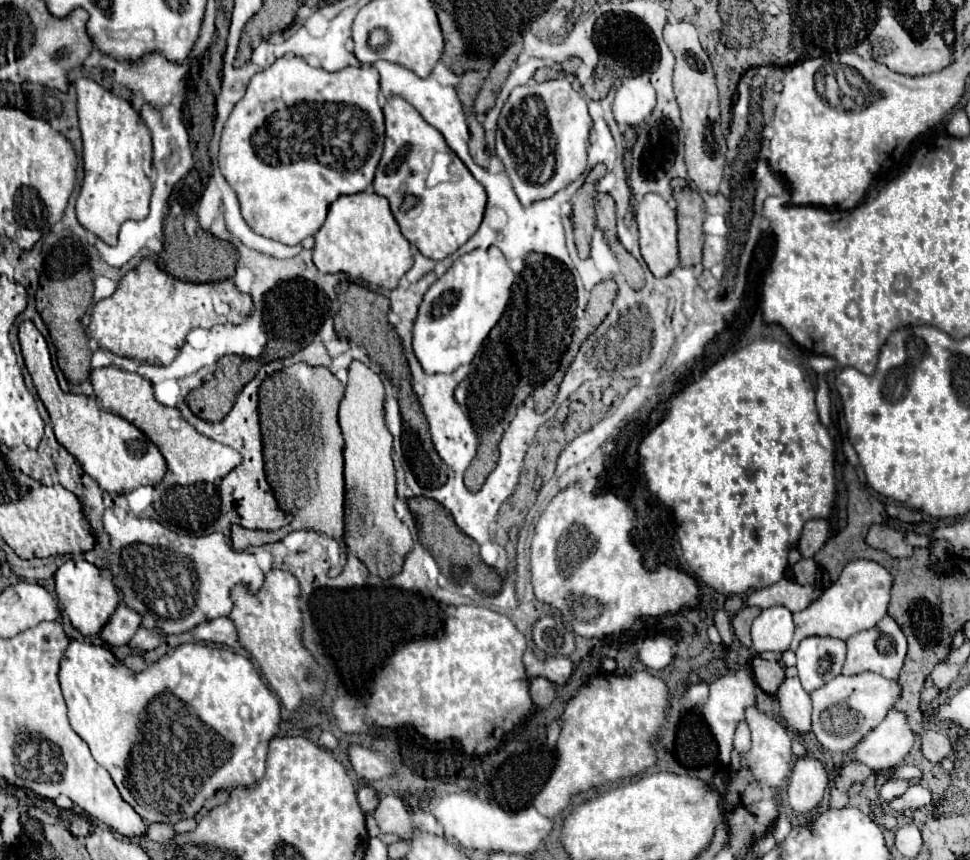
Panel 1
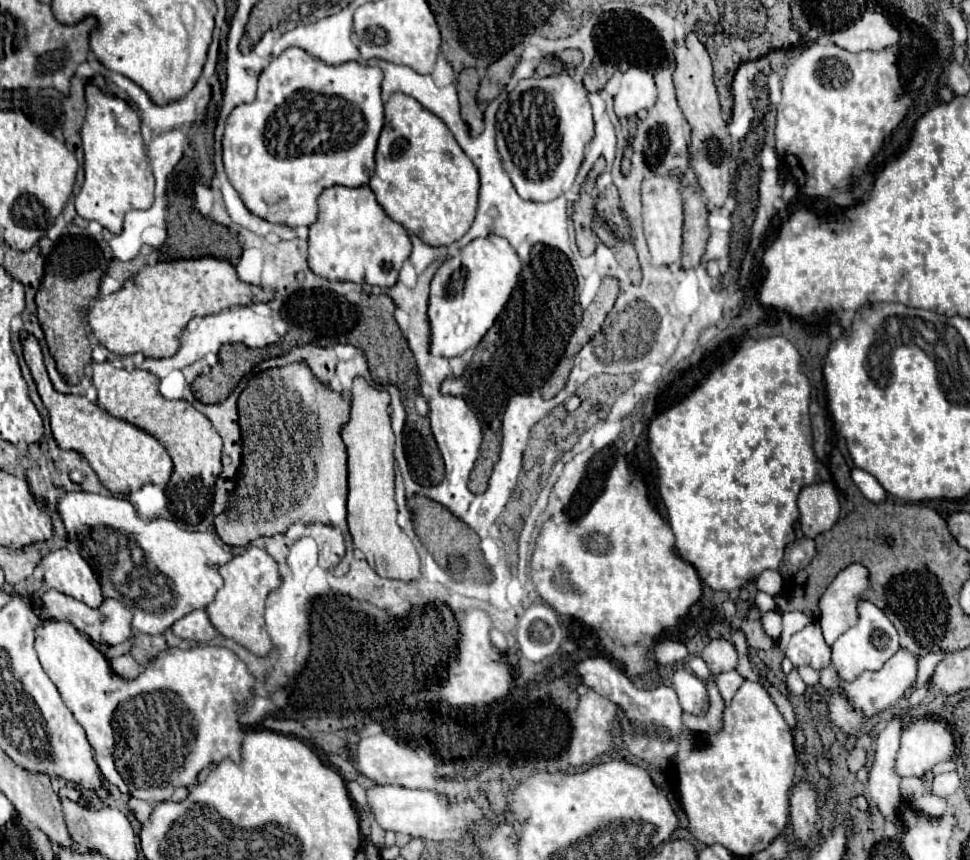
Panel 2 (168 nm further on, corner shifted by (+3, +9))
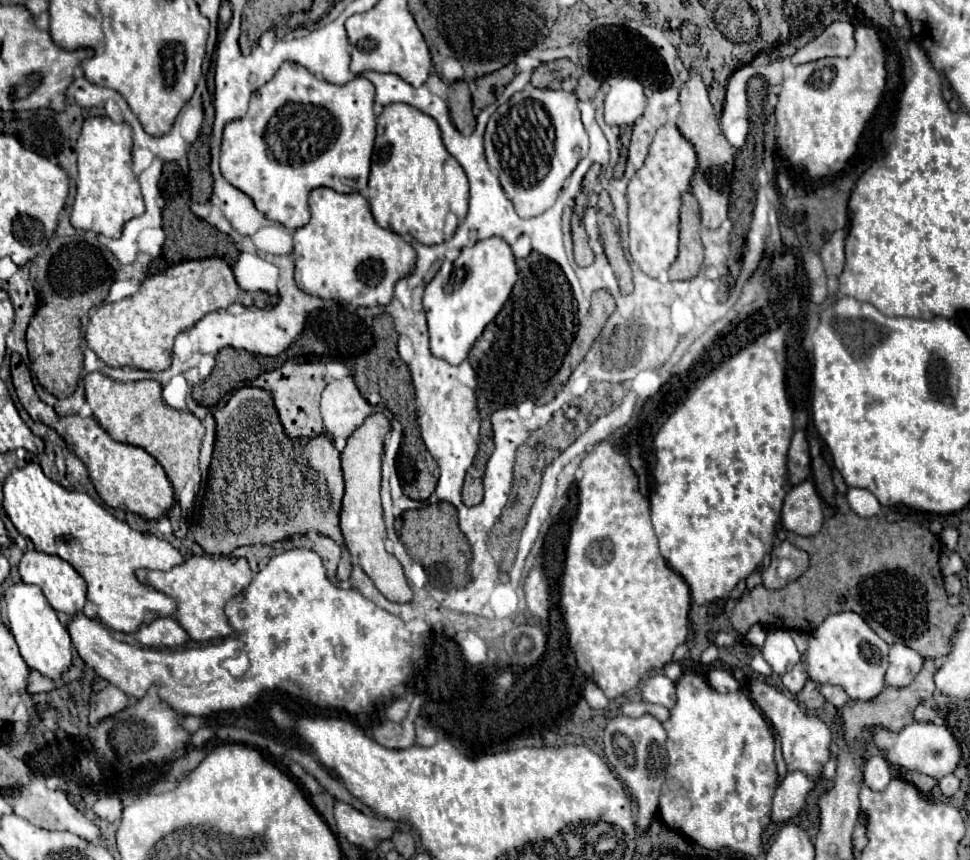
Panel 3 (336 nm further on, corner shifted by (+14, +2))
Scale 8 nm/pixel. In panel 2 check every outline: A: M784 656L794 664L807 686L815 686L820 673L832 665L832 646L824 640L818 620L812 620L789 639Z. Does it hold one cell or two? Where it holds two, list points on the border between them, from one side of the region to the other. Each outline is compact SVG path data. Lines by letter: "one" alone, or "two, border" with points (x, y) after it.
A: two, border (794, 666), (797, 664), (809, 665), (818, 674)

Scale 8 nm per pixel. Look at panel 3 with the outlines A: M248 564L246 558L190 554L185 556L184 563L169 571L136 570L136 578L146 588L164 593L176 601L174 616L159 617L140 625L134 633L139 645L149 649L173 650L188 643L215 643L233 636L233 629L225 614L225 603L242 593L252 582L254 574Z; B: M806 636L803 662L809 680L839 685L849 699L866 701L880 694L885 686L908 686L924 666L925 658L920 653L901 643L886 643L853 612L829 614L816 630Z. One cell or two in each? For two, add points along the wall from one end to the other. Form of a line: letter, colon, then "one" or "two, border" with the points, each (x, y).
A: two, border (174, 616), (173, 618), (187, 635), (190, 642)
B: two, border (889, 644), (888, 665), (884, 676), (885, 685)

